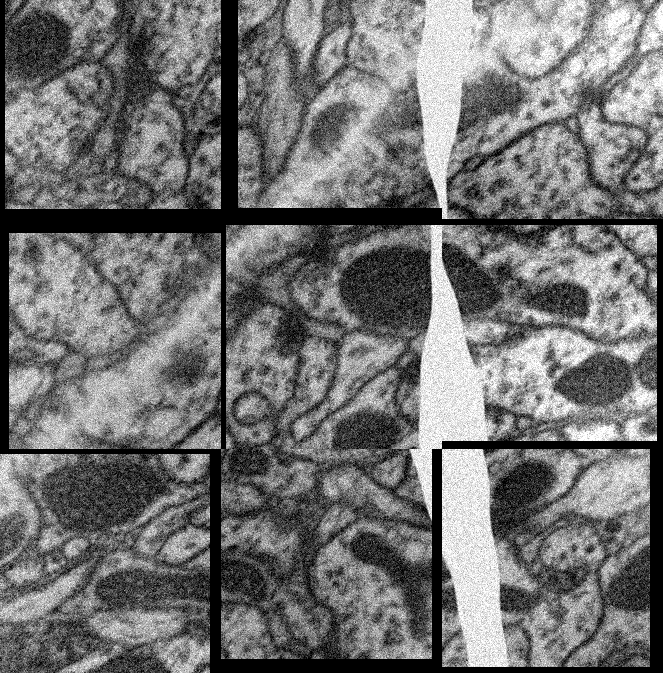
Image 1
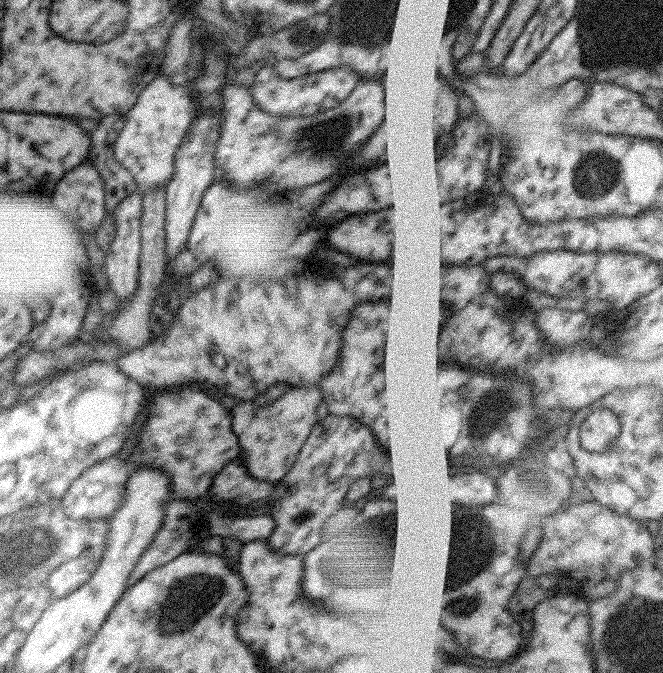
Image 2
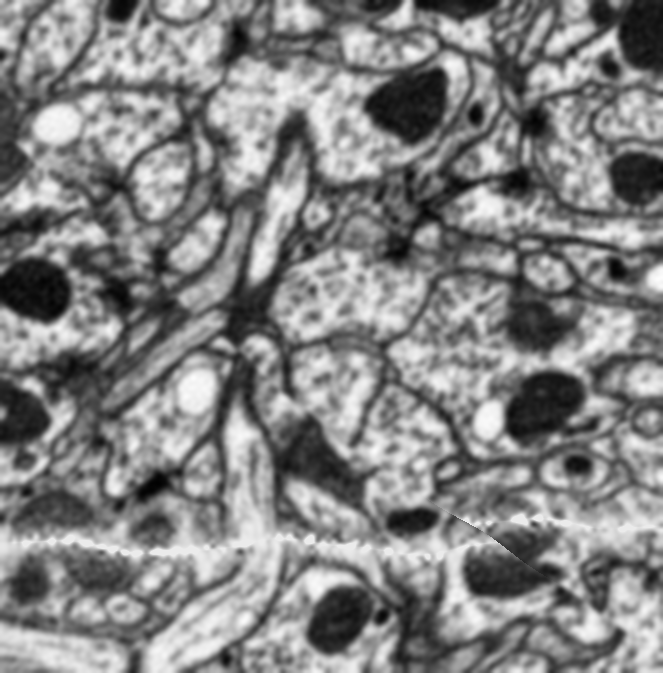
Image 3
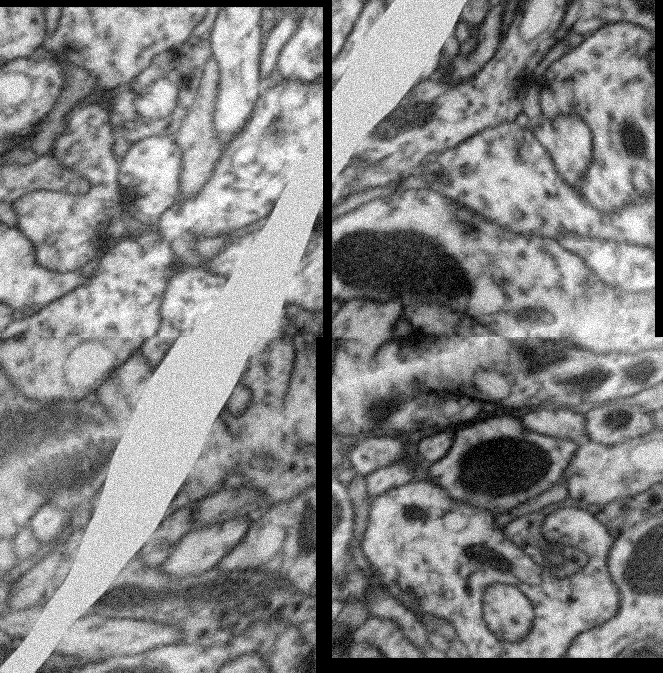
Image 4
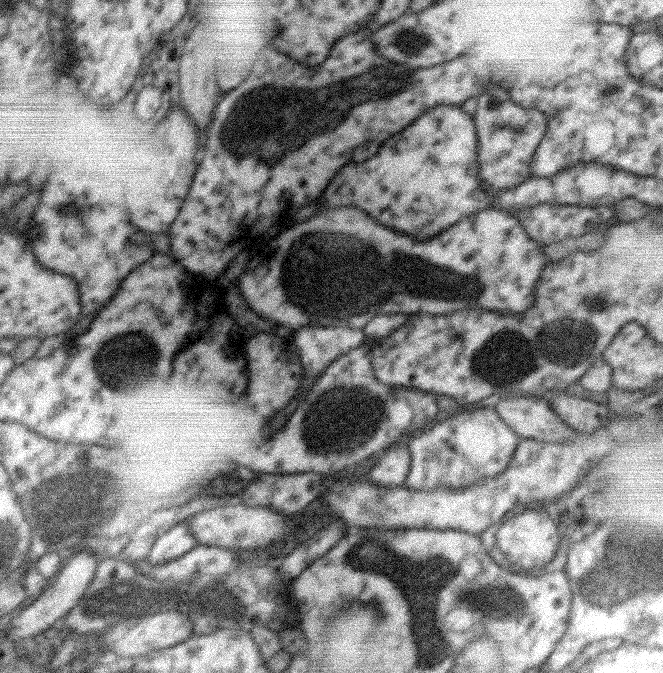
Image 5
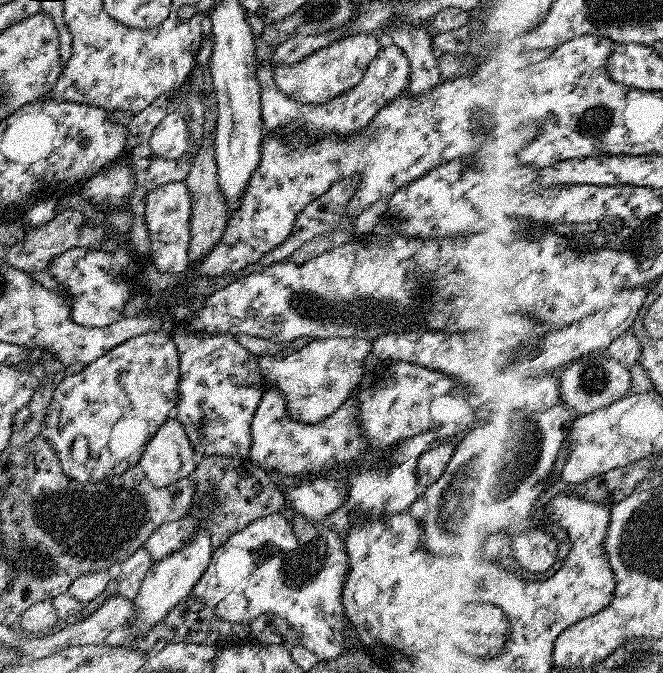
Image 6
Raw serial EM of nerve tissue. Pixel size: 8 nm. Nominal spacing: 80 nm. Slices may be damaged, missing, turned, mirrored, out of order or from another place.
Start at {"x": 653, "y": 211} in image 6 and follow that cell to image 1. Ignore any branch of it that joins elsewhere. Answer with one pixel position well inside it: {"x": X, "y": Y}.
{"x": 647, "y": 235}

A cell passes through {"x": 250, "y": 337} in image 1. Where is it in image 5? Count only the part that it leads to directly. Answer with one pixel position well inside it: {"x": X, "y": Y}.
{"x": 214, "y": 369}

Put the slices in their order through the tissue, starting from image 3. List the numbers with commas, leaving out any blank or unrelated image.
3, 2, 6, 4, 1, 5

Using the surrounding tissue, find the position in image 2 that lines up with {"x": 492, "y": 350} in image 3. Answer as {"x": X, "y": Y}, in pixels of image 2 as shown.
{"x": 450, "y": 358}

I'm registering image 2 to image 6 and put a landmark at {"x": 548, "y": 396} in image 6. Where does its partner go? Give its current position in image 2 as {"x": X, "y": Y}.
{"x": 495, "y": 495}

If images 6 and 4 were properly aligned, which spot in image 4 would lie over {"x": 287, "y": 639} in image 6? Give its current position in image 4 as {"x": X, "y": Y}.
{"x": 295, "y": 622}

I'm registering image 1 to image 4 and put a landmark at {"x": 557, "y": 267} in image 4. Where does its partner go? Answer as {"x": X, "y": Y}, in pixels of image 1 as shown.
{"x": 582, "y": 241}

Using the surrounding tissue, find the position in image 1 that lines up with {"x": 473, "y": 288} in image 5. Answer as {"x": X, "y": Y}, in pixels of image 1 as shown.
{"x": 572, "y": 299}

